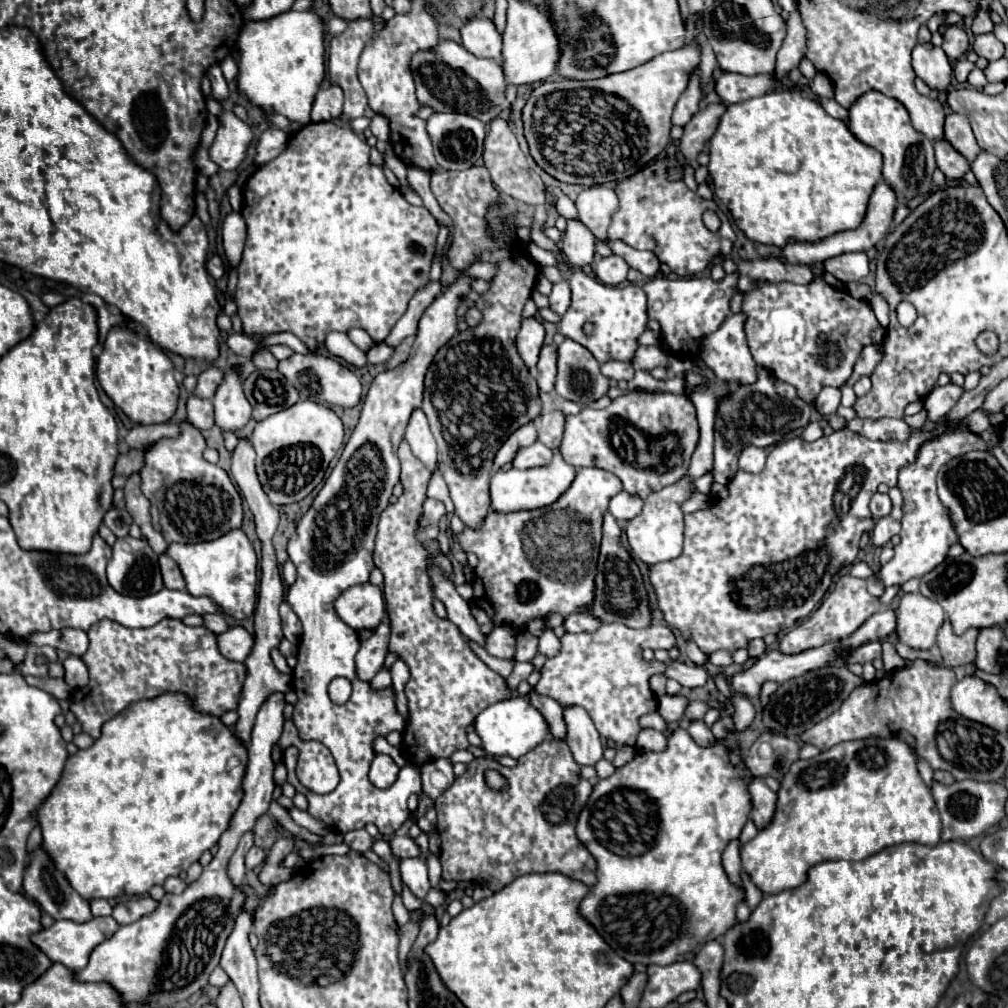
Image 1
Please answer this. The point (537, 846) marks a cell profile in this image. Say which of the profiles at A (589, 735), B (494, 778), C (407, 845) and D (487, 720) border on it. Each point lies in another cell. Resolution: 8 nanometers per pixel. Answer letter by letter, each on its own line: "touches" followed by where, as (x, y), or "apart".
A: touches (571, 752)
B: touches (501, 774)
C: apart
D: touches (532, 748)

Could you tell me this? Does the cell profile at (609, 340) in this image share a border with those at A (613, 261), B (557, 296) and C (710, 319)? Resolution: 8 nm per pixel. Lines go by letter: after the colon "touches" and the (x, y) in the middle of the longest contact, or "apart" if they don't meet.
A: touches (609, 284)
B: touches (570, 296)
C: touches (646, 301)

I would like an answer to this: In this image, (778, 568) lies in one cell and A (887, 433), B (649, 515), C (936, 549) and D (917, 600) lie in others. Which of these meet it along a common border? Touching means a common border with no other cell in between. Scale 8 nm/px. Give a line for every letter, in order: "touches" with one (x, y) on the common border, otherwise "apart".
A: touches (884, 440)
B: touches (682, 546)
C: touches (917, 453)
D: apart

